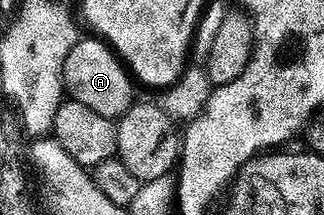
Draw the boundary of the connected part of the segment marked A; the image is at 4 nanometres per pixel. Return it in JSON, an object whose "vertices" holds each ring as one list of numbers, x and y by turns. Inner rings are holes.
{"vertices":[[77,39,70,54,66,54,62,62,61,74,64,90,71,99,82,102,82,106,90,106,90,110,102,114,107,120,115,121,134,103,134,96,132,96,134,80,120,57,103,39,91,39]]}

